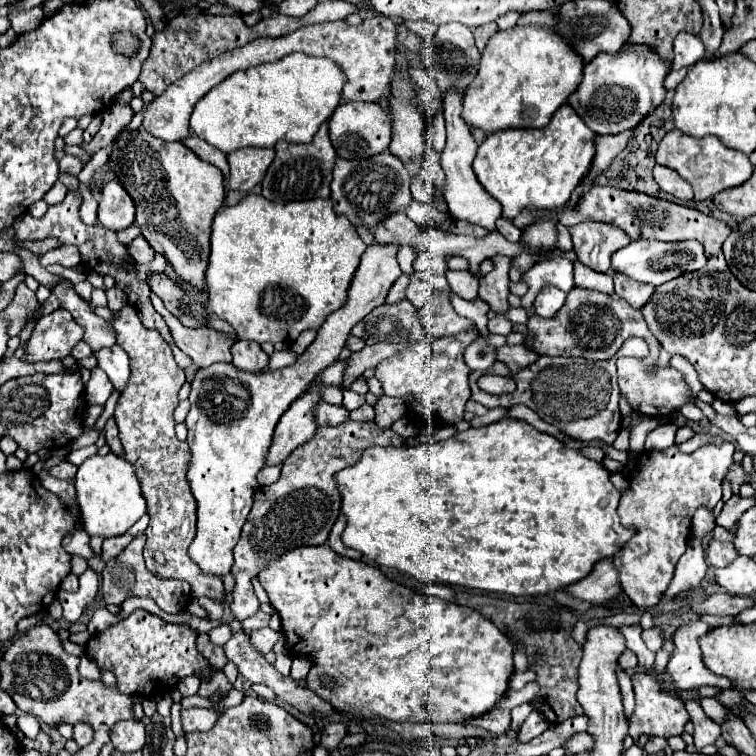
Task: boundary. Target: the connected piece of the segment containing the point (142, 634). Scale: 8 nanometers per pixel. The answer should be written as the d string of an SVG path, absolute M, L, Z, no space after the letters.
M134 610L126 620L98 632L96 640L92 636L86 644L86 654L96 660L98 668L114 672L122 694L158 698L172 692L182 678L210 668L210 662L198 652L196 640L198 634L186 626L168 624L146 610Z

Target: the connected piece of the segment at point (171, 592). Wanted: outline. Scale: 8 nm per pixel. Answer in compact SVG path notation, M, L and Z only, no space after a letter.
M142 534L142 536L134 538L116 558L106 562L106 568L102 572L102 596L104 596L106 606L108 604L120 606L126 598L140 596L140 598L152 598L168 614L182 612L184 608L188 608L188 604L192 600L190 584L186 580L170 580L170 578L164 580L164 578L156 578L154 574L150 574L150 570L146 570L144 558L142 558L144 542L146 542L146 536Z

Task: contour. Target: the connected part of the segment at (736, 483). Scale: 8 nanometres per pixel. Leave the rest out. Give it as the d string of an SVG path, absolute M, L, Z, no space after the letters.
M734 464L734 466L728 470L726 478L732 482L732 492L734 492L734 494L738 494L738 488L740 488L744 482L750 482L750 476L744 474L744 470L742 470L740 464Z

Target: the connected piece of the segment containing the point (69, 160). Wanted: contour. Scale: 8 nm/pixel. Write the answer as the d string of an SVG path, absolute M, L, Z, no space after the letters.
M64 156L64 158L60 160L60 172L70 174L70 176L78 176L80 170L82 170L82 162L80 162L80 158Z

